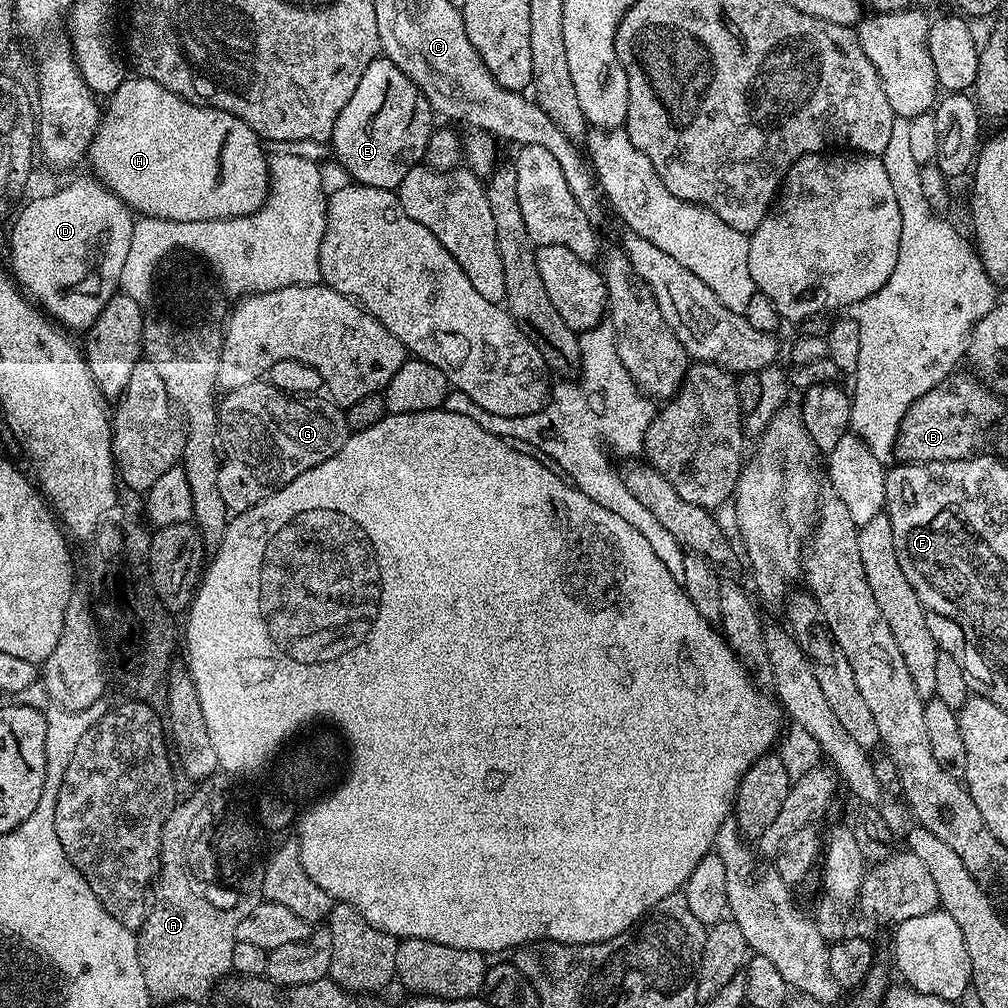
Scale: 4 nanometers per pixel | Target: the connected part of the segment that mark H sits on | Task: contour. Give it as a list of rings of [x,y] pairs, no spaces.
[[[133,75],[131,78],[126,78],[120,83],[118,90],[113,96],[107,97],[106,107],[103,109],[100,117],[100,128],[97,130],[96,137],[92,139],[92,144],[88,148],[86,160],[87,163],[92,163],[91,175],[95,179],[101,180],[123,204],[127,204],[129,208],[135,210],[140,216],[166,218],[174,222],[228,220],[232,216],[252,215],[253,212],[257,212],[264,205],[264,201],[269,197],[268,156],[266,151],[264,152],[263,146],[265,147],[261,137],[257,136],[254,130],[250,130],[250,126],[246,126],[246,122],[242,122],[242,118],[238,118],[226,110],[203,108],[200,104],[192,104],[188,100],[181,100],[178,94],[158,86],[158,82],[147,80],[145,76]]]

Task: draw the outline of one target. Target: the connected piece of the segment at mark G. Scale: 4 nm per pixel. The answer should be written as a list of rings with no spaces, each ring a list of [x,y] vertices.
[[[263,379],[238,386],[218,404],[218,490],[222,490],[222,502],[226,502],[232,514],[250,510],[250,506],[262,502],[271,492],[294,482],[298,474],[306,474],[306,470],[314,470],[314,466],[326,462],[326,458],[334,458],[350,435],[344,409],[330,398],[323,395],[291,396],[268,383],[267,379]]]

